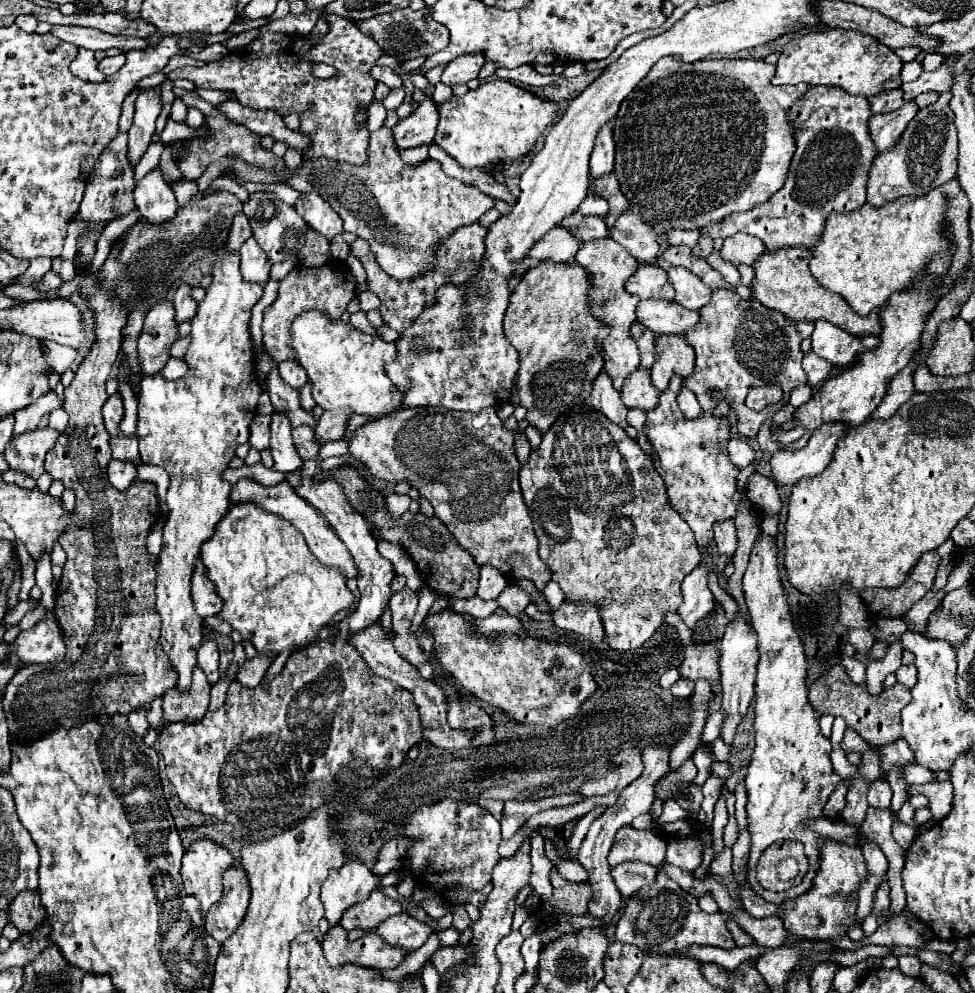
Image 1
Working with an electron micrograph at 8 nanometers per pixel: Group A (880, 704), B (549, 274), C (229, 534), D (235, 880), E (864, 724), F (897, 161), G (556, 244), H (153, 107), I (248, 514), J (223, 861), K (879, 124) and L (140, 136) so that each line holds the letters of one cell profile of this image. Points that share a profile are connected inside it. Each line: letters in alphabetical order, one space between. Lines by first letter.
A E
B
C I
D
F
G
H L
J
K

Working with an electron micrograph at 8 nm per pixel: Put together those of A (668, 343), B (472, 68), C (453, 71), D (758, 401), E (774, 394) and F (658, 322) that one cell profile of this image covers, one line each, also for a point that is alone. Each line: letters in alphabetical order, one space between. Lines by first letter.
A
B C
D E
F

